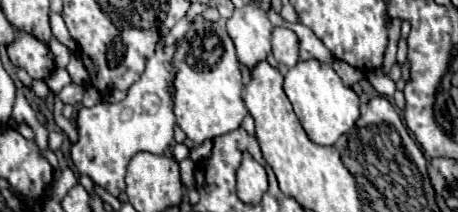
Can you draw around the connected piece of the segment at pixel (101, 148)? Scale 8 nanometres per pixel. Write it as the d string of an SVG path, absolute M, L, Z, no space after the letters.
M176 40L174 44L170 46L160 46L156 50L156 54L152 58L146 60L146 70L144 74L140 76L138 82L134 82L126 94L126 98L118 104L106 104L106 102L100 102L92 108L80 108L78 112L78 136L80 140L72 146L70 154L72 154L72 162L74 166L78 168L80 174L88 174L96 184L100 184L102 188L106 188L110 194L118 196L120 192L124 192L124 174L126 174L126 166L130 162L130 158L136 154L136 152L152 152L152 154L164 154L170 144L174 142L174 126L176 126L176 118L174 118L174 96L172 96L172 82L174 82L174 76L176 76L176 66L172 62L172 56L178 48L178 44L182 42Z

